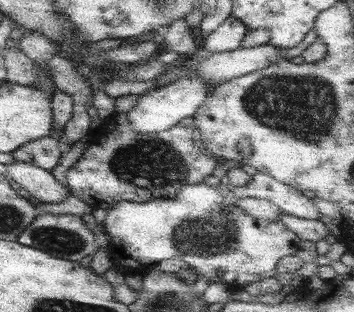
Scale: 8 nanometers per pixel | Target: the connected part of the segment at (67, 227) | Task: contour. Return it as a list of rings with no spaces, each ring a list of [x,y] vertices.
[[[43,214],[34,216],[29,225],[17,235],[16,242],[39,251],[46,251],[58,259],[79,262],[83,257],[92,255],[98,249],[94,240],[92,232],[79,216]]]

